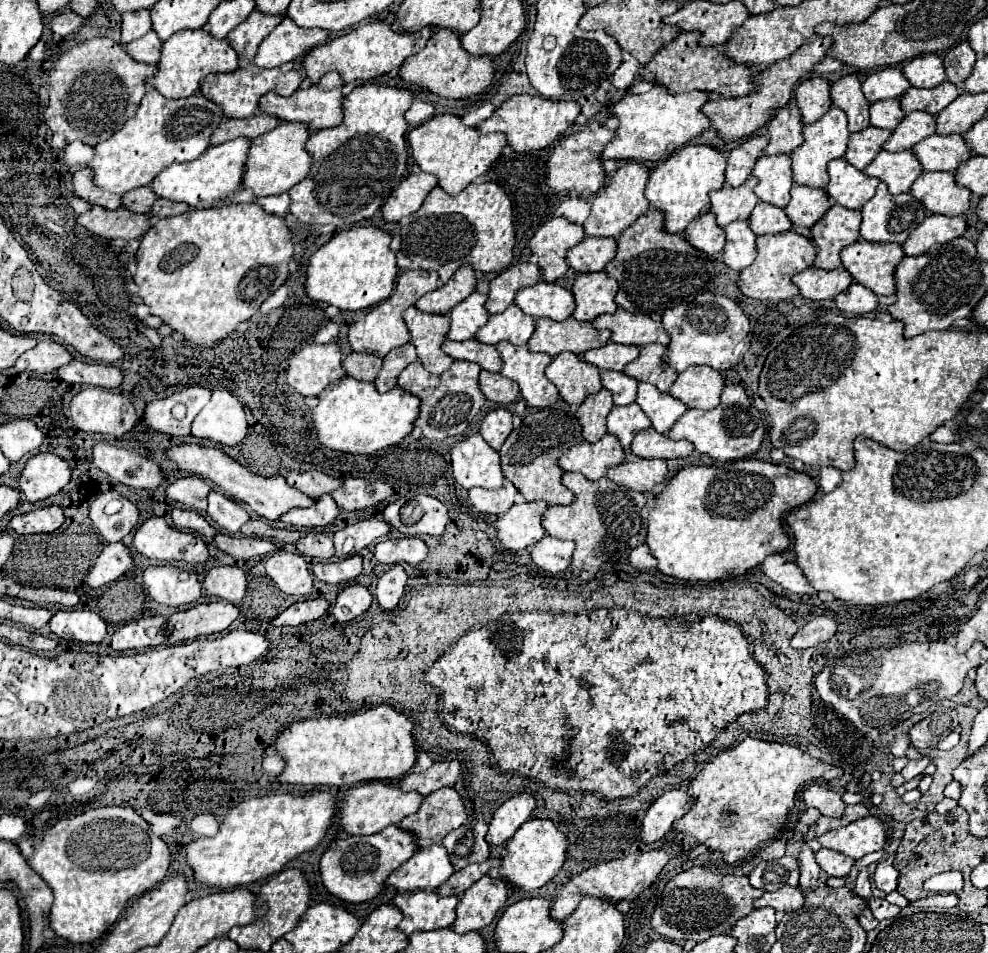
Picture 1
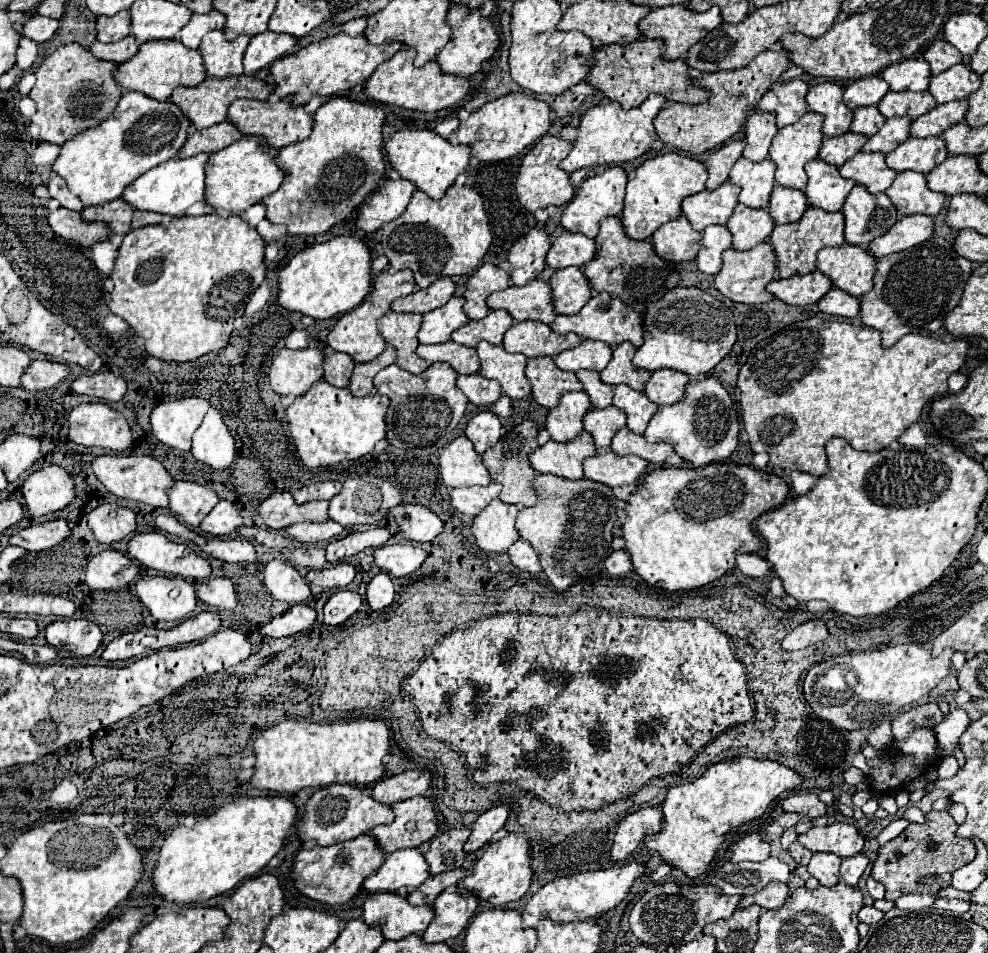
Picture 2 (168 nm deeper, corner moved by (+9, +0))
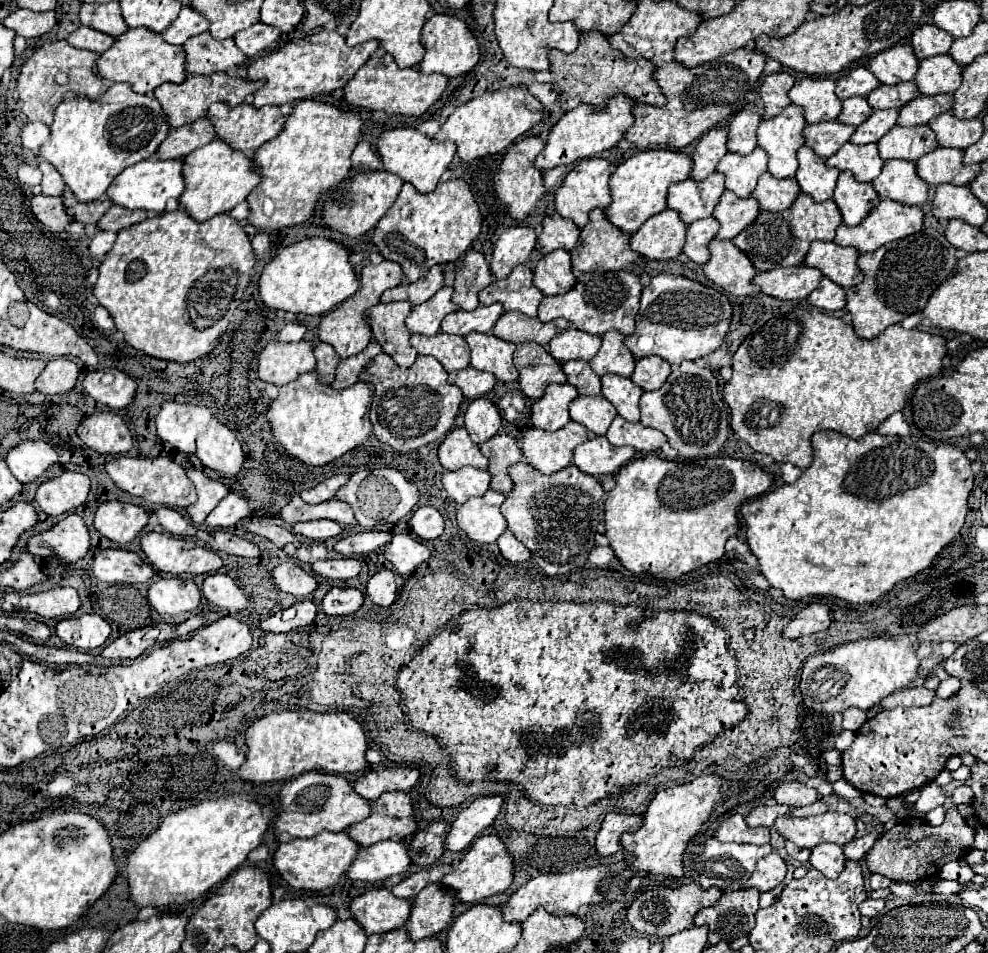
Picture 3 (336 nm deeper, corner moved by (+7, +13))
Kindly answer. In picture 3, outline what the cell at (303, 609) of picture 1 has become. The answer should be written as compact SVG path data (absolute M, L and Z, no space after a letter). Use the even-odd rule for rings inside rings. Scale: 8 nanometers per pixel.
M303 600L303 602L297 602L297 604L293 604L290 608L279 611L277 614L269 616L269 618L265 618L259 626L265 632L285 634L285 632L291 632L295 628L313 624L317 612L319 610L317 610L317 606L311 600Z

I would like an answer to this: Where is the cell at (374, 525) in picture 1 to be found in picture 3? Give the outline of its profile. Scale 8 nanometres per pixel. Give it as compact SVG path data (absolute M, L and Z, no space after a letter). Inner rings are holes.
M359 532L359 534L351 534L343 540L339 540L335 544L335 550L343 556L349 556L349 554L369 554L385 544L391 542L391 534L389 532Z

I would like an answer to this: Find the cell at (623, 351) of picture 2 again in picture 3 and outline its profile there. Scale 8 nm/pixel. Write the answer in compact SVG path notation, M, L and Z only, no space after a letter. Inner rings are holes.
M609 330L601 336L603 344L595 358L589 360L589 366L595 374L619 374L619 376L631 376L635 358L623 344L623 334L617 334L617 330Z

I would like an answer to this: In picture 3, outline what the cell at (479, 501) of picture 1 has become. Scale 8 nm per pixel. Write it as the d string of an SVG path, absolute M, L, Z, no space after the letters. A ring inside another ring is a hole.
M463 466L455 472L445 472L441 484L457 504L465 504L469 498L485 494L489 490L489 480L491 476L487 470Z

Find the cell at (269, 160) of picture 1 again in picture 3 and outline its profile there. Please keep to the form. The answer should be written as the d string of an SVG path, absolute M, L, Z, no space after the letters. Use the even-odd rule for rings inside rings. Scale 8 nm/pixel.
M209 142L197 152L191 152L183 160L185 190L179 198L179 206L197 222L205 222L221 212L229 212L233 206L243 202L247 194L257 186L259 176L251 170L251 160L237 150L229 150L225 142Z

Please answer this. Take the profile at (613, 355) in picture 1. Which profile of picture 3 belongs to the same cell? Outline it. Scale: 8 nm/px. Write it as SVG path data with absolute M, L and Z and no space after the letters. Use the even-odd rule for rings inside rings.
M567 328L549 342L549 354L557 362L589 360L597 354L597 346L601 346L601 336L585 334L577 328Z

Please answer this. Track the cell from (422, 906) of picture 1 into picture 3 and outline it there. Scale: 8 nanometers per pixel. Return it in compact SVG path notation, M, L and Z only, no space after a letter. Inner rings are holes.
M385 888L367 890L353 898L349 912L367 936L375 932L391 932L405 926L405 918L409 918L409 900L395 898Z

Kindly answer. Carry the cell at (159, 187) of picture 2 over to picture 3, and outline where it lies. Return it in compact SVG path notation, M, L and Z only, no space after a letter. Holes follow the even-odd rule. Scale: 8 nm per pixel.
M149 158L145 162L133 164L125 168L107 188L107 200L127 210L153 210L163 212L169 198L179 198L183 194L183 178L181 178L181 160L155 160Z

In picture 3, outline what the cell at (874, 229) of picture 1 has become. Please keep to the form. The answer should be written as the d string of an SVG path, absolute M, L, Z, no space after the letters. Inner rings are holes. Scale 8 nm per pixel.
M841 172L833 192L833 200L839 206L843 222L847 226L855 226L861 222L861 218L865 218L865 214L869 214L869 210L873 210L873 206L877 206L879 196L871 184L857 184L853 174Z

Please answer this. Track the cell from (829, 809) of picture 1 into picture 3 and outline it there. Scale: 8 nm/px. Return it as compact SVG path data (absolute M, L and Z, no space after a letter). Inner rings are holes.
M781 782L775 792L773 792L773 798L777 804L787 804L787 806L807 806L811 802L817 800L817 790L815 788L809 788L801 782Z

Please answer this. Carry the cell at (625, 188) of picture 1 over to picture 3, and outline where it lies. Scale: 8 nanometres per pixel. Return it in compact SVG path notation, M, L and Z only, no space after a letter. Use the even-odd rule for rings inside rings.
M589 158L589 160L579 160L565 176L563 184L555 192L555 208L563 218L573 220L577 228L585 226L585 218L589 218L589 210L593 208L607 208L611 200L611 190L609 190L609 162L603 158Z

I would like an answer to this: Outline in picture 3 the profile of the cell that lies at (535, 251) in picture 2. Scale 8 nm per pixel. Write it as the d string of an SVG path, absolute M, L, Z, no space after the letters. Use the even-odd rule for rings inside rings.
M513 226L507 228L501 238L497 238L493 246L493 258L489 262L489 268L497 280L505 278L515 266L523 264L533 246L535 246L537 234L533 228L527 226Z

